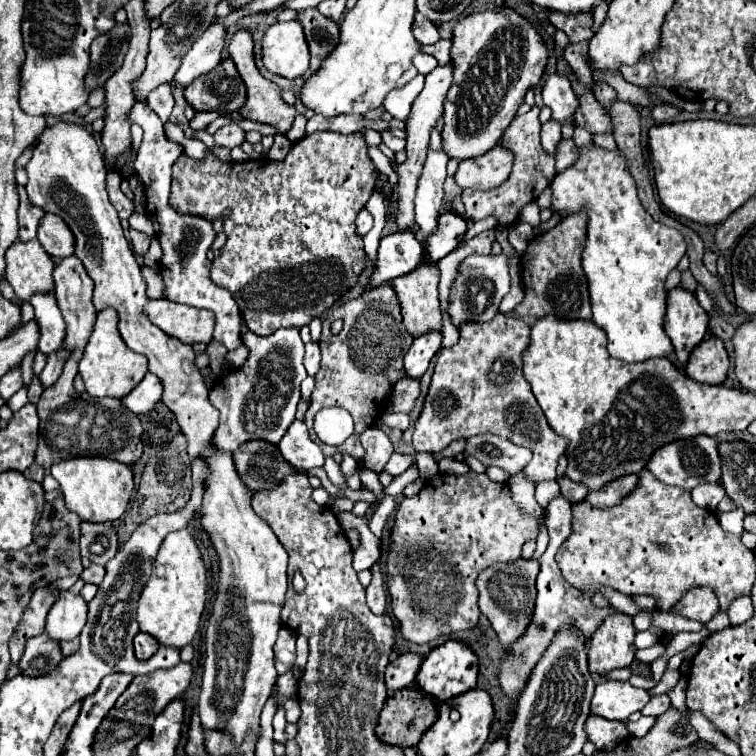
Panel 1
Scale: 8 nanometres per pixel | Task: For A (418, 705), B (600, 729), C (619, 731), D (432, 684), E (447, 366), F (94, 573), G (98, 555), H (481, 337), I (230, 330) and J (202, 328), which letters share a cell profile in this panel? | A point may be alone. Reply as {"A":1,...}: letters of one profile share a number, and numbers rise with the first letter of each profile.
{"A":1,"B":2,"C":2,"D":3,"E":4,"F":5,"G":6,"H":4,"I":7,"J":8}

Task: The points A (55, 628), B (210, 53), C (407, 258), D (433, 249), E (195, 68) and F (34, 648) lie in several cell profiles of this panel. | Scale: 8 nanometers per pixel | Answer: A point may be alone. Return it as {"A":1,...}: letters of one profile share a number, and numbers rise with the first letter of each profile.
{"A":1,"B":2,"C":3,"D":4,"E":2,"F":5}

